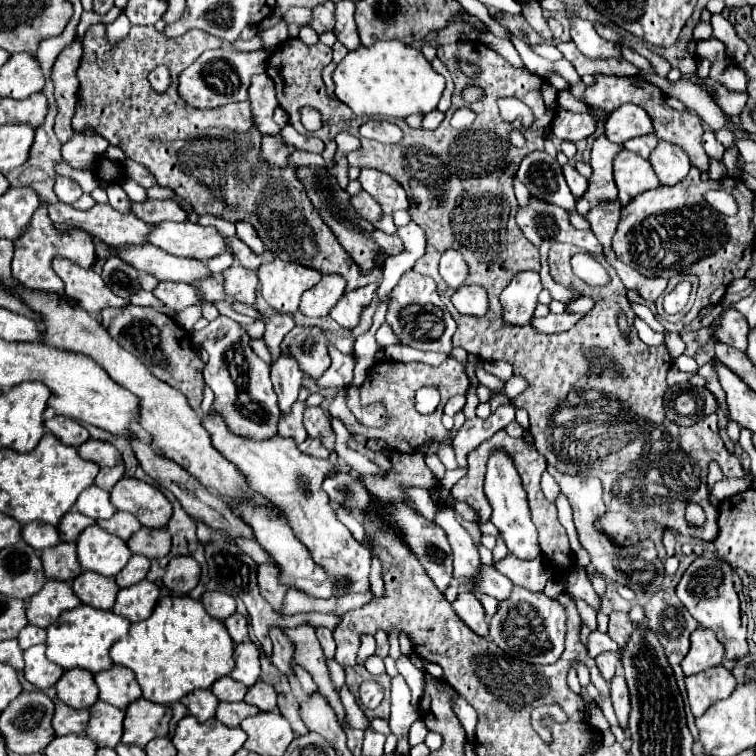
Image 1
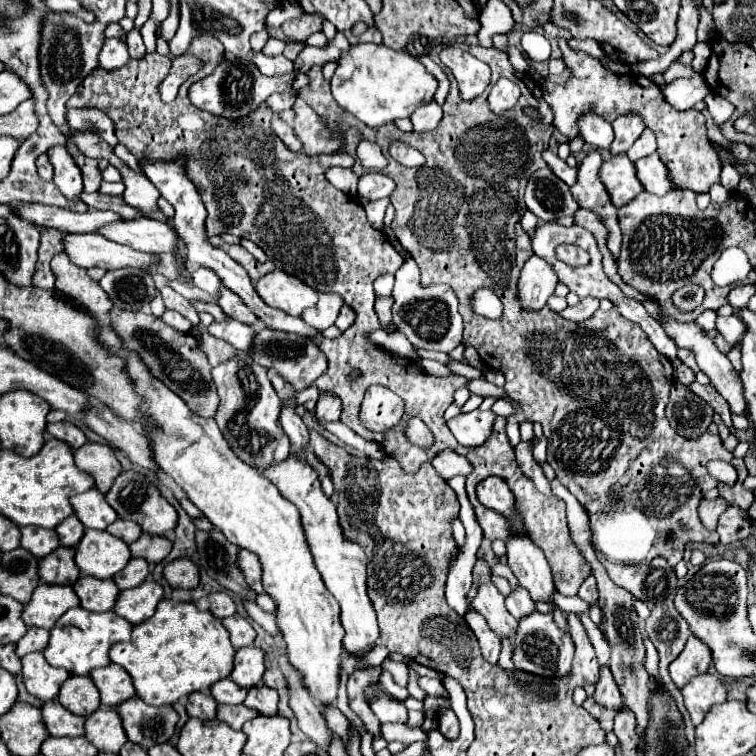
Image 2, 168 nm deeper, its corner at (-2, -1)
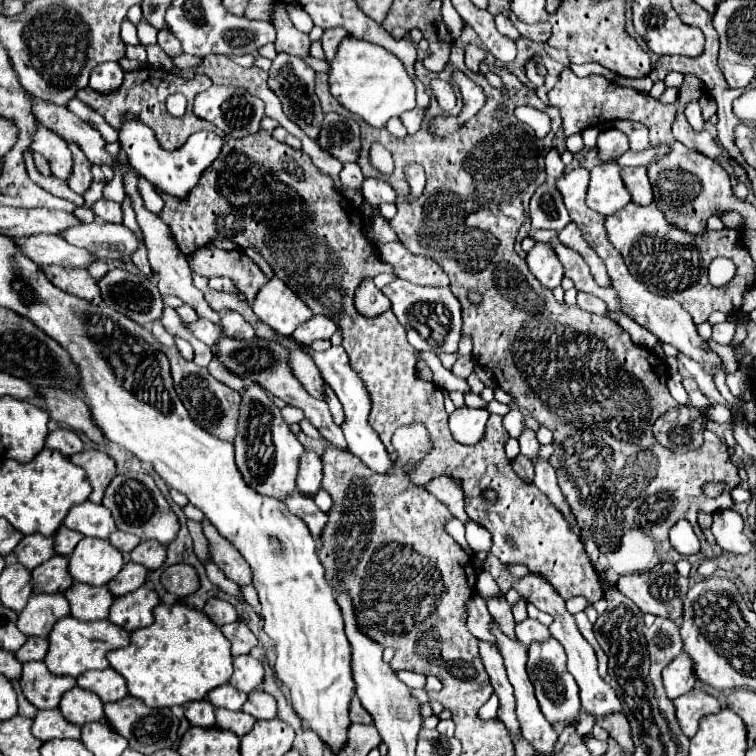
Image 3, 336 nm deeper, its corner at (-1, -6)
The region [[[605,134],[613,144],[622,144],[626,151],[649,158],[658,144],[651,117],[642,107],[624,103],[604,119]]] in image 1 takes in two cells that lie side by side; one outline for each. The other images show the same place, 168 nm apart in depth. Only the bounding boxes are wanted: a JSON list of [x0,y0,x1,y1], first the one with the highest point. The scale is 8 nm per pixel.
[[604,103,654,144],[622,134,659,158]]

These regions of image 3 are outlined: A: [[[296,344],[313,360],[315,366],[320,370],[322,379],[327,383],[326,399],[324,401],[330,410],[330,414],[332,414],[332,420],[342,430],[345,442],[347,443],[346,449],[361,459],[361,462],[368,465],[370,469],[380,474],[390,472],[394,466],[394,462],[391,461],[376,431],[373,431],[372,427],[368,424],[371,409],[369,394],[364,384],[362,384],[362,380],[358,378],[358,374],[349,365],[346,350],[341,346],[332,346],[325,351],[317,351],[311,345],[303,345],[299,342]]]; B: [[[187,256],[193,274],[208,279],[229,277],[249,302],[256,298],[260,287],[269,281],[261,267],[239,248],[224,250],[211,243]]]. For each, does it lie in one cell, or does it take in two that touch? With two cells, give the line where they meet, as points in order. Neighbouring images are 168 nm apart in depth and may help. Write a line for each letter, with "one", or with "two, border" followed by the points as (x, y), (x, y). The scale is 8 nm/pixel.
A: two, border (327, 382), (343, 410), (343, 421), (340, 426)
B: one

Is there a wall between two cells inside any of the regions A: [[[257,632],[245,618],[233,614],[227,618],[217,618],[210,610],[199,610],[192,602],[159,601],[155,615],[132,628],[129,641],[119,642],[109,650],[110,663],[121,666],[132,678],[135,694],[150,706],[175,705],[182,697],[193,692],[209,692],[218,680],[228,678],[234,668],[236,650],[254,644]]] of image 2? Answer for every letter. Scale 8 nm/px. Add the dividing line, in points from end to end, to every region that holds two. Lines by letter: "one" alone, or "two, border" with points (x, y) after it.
A: two, border (222, 619), (221, 623), (228, 631), (229, 641), (235, 651)

